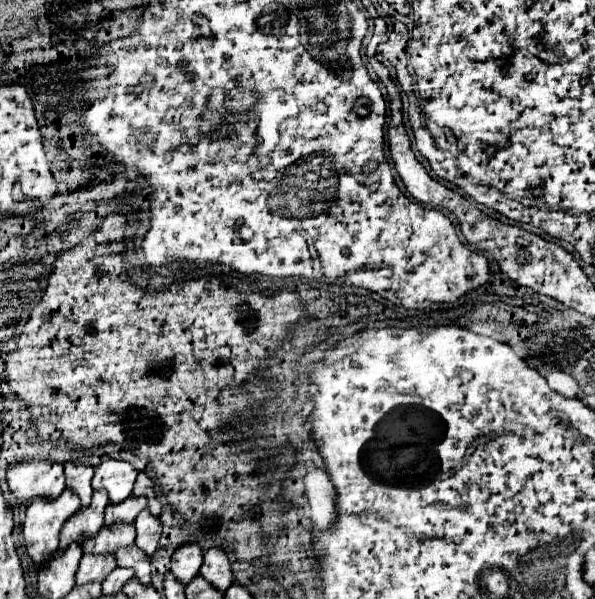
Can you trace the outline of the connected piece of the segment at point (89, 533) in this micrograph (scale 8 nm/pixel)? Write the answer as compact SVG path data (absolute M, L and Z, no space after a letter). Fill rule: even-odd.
M95 491L91 505L81 507L79 513L75 513L75 517L71 517L71 521L67 521L67 525L63 527L59 549L67 551L71 543L83 543L83 539L95 537L95 533L99 533L99 529L103 527L103 511L107 503L107 493Z

